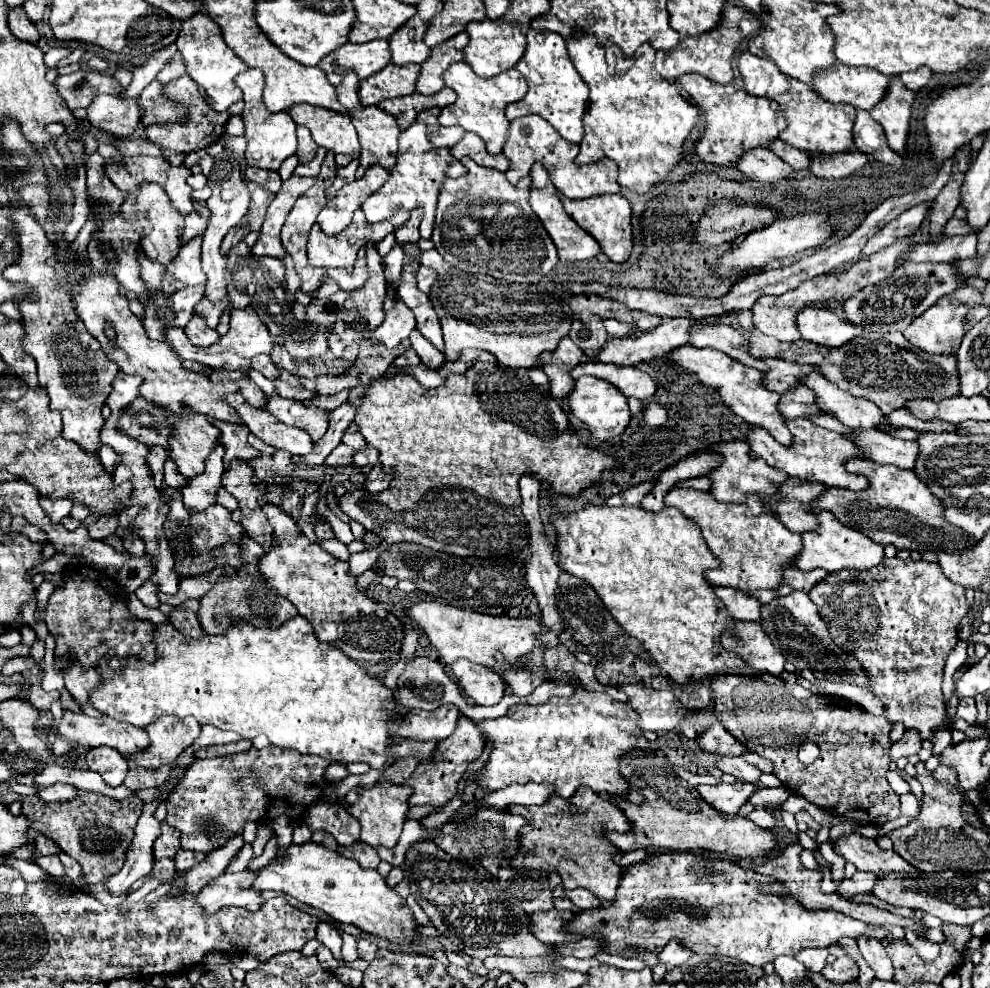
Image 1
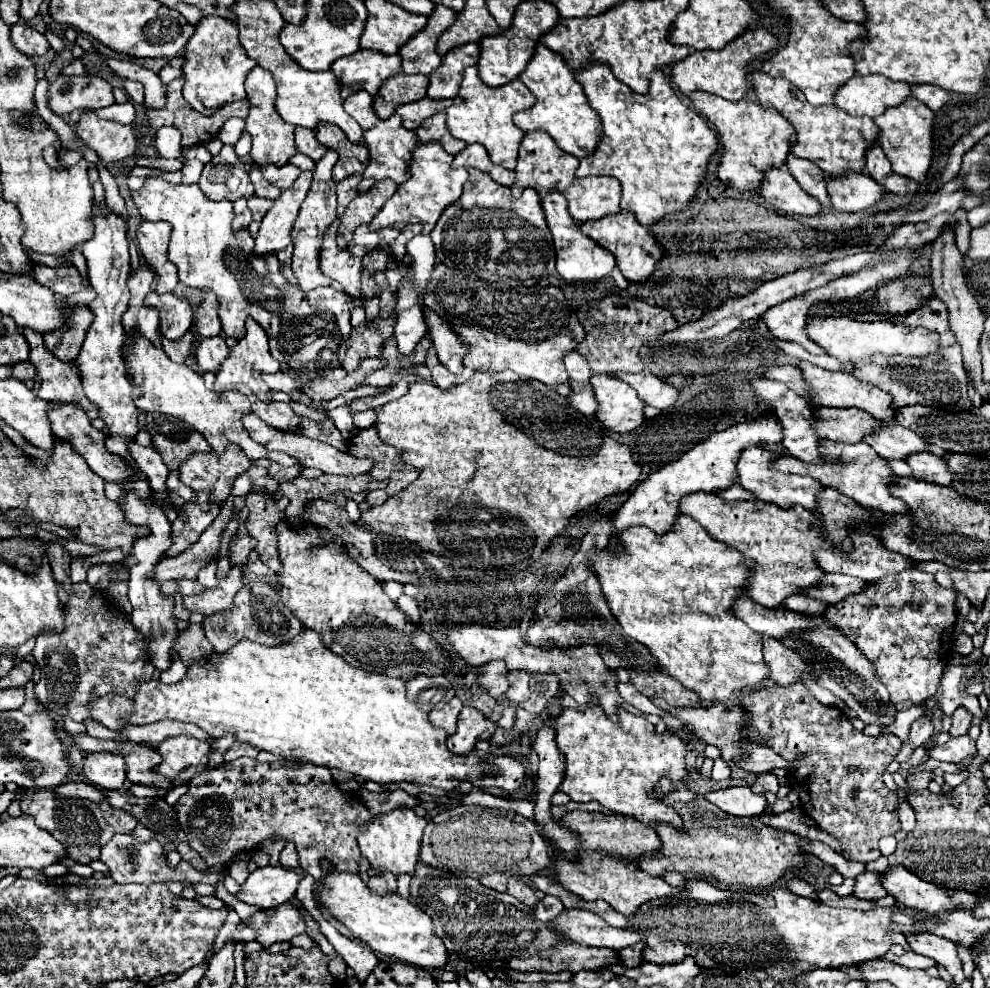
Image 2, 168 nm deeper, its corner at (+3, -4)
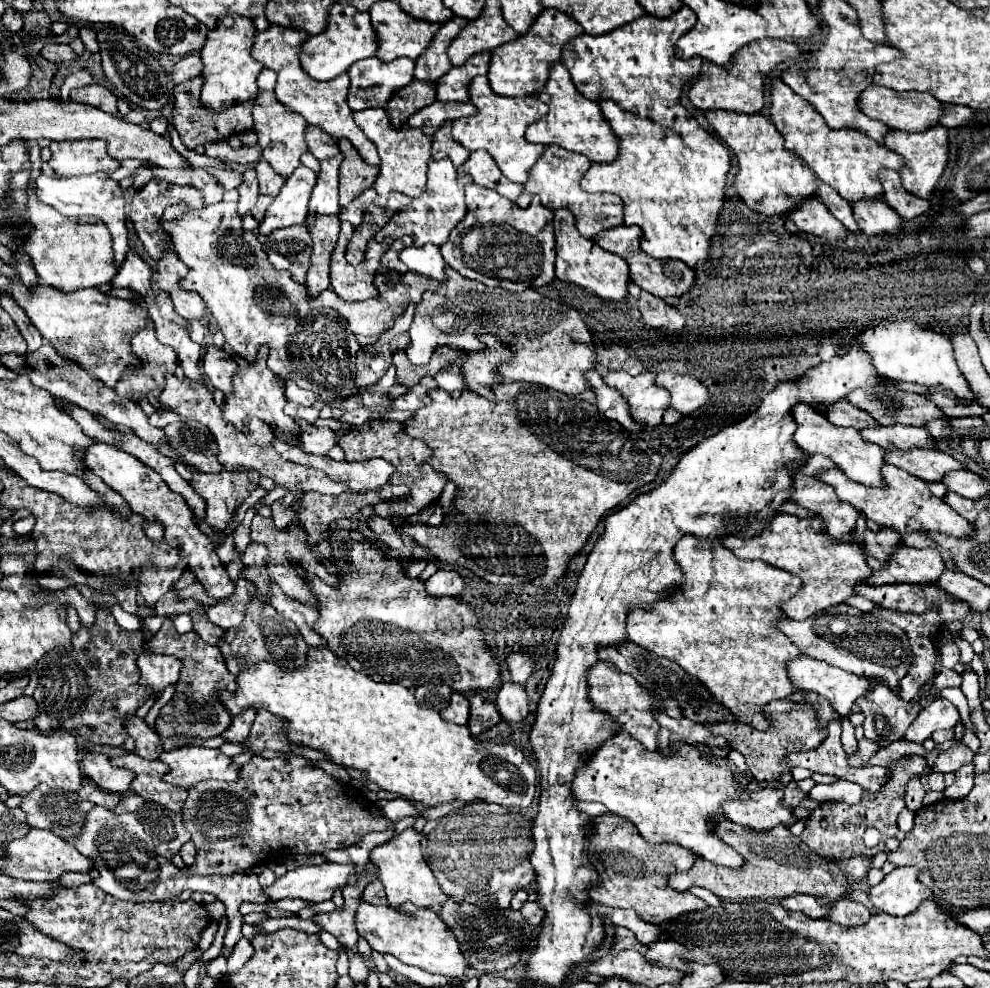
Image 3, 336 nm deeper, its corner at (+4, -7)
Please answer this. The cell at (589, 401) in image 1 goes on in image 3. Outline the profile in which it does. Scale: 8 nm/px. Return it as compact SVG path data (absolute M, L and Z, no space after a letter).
M610 371L604 381L618 389L624 399L630 403L632 415L646 423L648 427L656 427L662 423L664 413L670 409L670 397L668 391L660 389L654 381L652 371L644 371L636 377L624 373L624 371Z

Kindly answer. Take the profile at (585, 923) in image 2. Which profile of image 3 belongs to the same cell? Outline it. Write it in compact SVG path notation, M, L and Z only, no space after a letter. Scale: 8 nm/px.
M616 927L616 943L614 943L614 951L626 951L626 949L634 949L638 953L646 953L648 951L648 945L642 945L638 943L636 935L630 931L630 929L622 929L622 927Z

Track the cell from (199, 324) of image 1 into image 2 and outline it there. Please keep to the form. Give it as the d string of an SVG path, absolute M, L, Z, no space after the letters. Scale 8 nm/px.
M211 336L211 338L199 338L195 346L195 358L199 368L205 372L217 372L219 364L227 358L229 348L223 340L223 336Z

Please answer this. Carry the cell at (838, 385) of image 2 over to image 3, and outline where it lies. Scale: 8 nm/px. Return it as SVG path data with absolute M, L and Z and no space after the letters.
M862 389L848 395L848 401L868 411L880 425L906 425L906 427L926 427L932 419L944 419L946 415L930 399L918 393L904 393L902 407L882 407L876 397L868 397Z

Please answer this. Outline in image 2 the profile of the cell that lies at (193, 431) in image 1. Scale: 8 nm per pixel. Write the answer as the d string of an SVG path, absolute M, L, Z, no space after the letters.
M229 444L223 454L211 450L211 452L191 454L189 458L185 458L185 462L181 462L179 466L179 480L193 490L193 494L197 496L197 504L201 508L209 508L211 502L221 504L227 500L233 486L233 478L243 474L247 468L249 468L249 458L245 456L245 452L237 444Z

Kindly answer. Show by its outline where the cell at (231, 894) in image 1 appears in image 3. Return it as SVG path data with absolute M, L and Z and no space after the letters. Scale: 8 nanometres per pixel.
M322 863L316 867L300 867L288 871L284 877L276 879L272 887L266 887L270 901L280 901L286 897L300 897L312 903L332 899L336 889L344 889L348 879L356 875L352 863Z

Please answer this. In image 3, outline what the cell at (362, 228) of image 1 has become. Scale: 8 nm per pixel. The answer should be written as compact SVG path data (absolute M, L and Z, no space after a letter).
M332 253L330 265L330 287L344 301L366 301L378 297L374 277L378 273L378 263L360 263L350 265L344 259L344 253Z

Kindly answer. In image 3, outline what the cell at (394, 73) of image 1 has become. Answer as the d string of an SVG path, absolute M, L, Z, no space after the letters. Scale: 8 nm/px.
M412 81L408 87L398 91L386 105L392 125L398 129L406 125L408 117L412 117L422 107L436 101L436 87L424 81Z

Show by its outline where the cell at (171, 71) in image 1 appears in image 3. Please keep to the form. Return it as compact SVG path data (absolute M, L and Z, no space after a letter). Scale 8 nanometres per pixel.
M192 53L188 57L182 57L174 69L172 69L172 79L174 83L182 83L182 81L188 81L192 77L198 77L200 75L200 69L202 69L202 61L200 61L200 55L198 53Z

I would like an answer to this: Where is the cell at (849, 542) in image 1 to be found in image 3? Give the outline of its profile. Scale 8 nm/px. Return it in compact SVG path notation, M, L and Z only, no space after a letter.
M902 547L884 569L872 573L868 585L898 585L898 583L936 583L944 573L944 559L934 549Z

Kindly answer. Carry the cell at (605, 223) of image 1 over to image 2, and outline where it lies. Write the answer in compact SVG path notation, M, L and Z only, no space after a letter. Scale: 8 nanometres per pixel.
M627 212L613 214L611 218L599 218L597 222L583 222L581 232L591 240L595 240L605 250L609 250L617 258L617 266L621 274L631 282L645 282L653 274L655 264L663 254L661 252L663 248L655 242L655 238L649 236L649 232L637 222L637 218L633 218L633 214Z

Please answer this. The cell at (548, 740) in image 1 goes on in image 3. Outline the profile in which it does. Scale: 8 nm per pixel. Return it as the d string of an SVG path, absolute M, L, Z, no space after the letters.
M622 731L592 753L592 759L576 771L572 791L576 799L604 803L614 815L632 821L648 843L676 843L716 865L730 869L744 867L740 853L716 837L710 821L724 817L724 801L734 795L748 799L750 791L738 783L726 765L708 761L696 747L692 753L690 745L678 741L674 753L664 755L662 751L648 751L640 741Z

